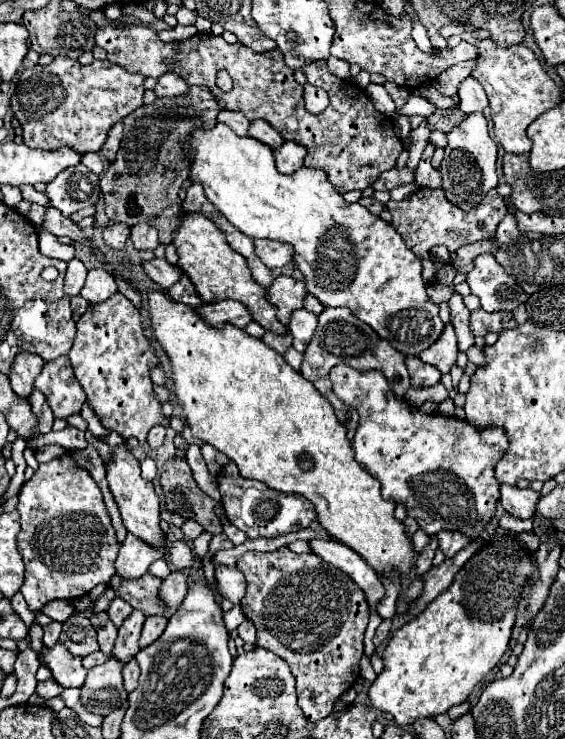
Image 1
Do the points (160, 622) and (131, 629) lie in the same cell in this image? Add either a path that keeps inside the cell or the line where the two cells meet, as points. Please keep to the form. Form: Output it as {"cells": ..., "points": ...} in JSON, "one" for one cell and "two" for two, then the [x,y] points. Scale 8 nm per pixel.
{"cells":"two","points":[[142,648],[139,645],[139,639],[143,630],[143,625],[146,616]]}

